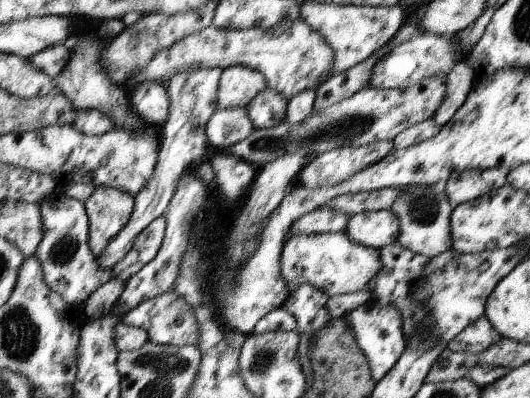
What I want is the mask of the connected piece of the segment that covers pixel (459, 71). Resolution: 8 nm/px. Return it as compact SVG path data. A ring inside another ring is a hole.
M465 62L455 66L446 74L445 84L447 84L447 90L445 92L447 94L445 94L443 104L437 108L437 112L434 115L437 124L445 126L449 123L449 120L453 119L455 112L467 100L469 92L475 86L473 78L474 72Z

